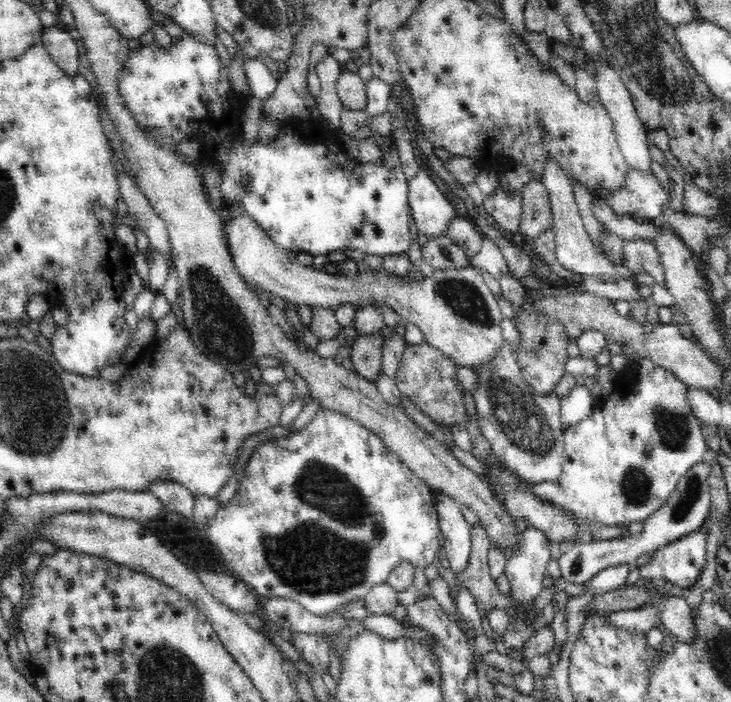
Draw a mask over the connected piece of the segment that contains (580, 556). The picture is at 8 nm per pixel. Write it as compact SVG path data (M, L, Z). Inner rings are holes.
M702 461L695 464L678 482L678 486L669 499L652 516L643 522L643 530L639 534L628 535L616 540L590 540L590 542L574 542L564 547L561 556L557 559L561 570L561 579L572 584L588 582L597 572L616 566L635 562L639 556L652 553L657 548L677 541L679 538L697 531L709 518L710 506L710 476L711 467Z

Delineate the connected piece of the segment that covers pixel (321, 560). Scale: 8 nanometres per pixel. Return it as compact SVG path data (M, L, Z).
M320 409L301 430L266 441L254 448L234 497L228 504L222 504L216 516L208 520L208 524L202 529L209 541L222 553L229 571L254 590L262 601L271 596L288 598L298 602L308 612L321 617L336 613L344 603L363 599L373 586L386 583L389 573L401 562L409 562L415 568L427 567L436 560L434 556L439 548L438 534L441 532L434 508L432 488L414 474L396 453L386 448L377 433L370 432L358 424L358 421L340 412L334 412L333 409Z

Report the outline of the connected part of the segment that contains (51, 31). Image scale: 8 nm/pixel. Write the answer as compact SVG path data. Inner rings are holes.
M62 25L46 27L46 30L42 32L41 41L58 68L64 70L69 76L78 75L80 50L67 28Z

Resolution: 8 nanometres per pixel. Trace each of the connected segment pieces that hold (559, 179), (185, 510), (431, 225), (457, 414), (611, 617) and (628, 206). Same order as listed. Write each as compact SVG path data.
M554 157L545 158L541 181L550 193L553 217L552 228L555 231L555 254L558 263L562 264L566 270L582 276L596 276L602 278L605 282L620 280L620 276L615 271L610 259L599 254L594 248L579 214L578 205L572 192L572 184L570 184L570 181L566 178L566 173L560 167L558 161L554 160Z
M160 480L155 481L148 490L174 515L193 518L195 496L186 487L173 481Z
M420 164L416 175L409 180L408 201L412 220L426 237L445 235L452 220L456 219L450 200L440 191L430 172Z
M428 341L418 345L409 344L403 353L395 381L401 394L412 398L432 421L436 420L442 426L452 426L452 422L466 424L467 410L460 394L463 386L456 380L455 366L456 362L453 359L428 344Z
M656 605L638 607L634 610L618 610L618 612L608 613L608 621L614 627L630 630L630 632L647 633L654 628L660 620L660 611Z
M630 169L625 178L625 187L608 195L606 203L616 215L636 213L640 218L658 220L668 198L670 196L652 172Z

